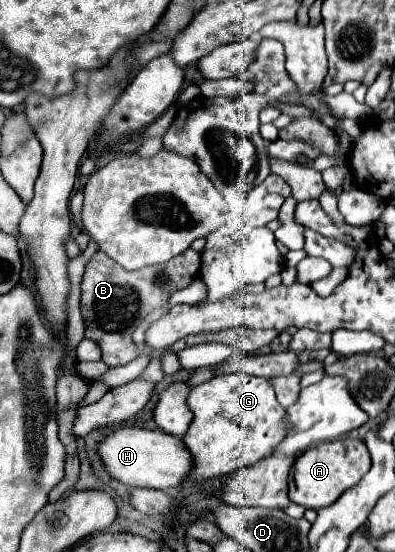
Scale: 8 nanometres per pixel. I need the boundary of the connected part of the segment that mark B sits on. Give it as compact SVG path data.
M193 249L183 251L165 265L153 265L139 271L125 271L101 251L93 255L81 283L81 313L85 319L85 337L93 339L101 347L101 359L109 367L125 365L139 355L139 347L133 345L131 333L127 333L127 313L131 313L131 309L151 309L151 289L187 287L199 275L199 267L201 255Z

